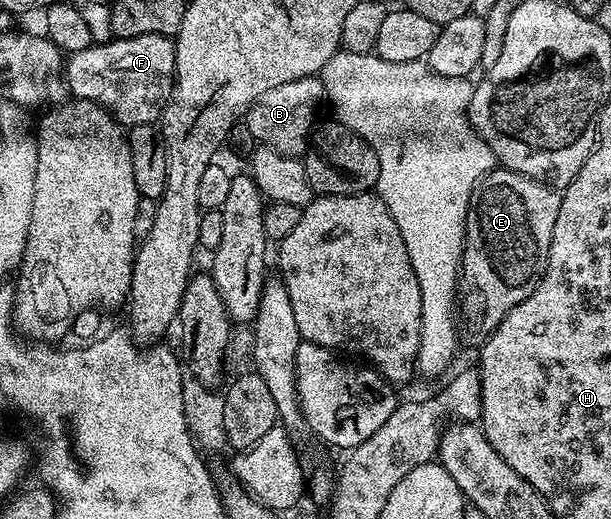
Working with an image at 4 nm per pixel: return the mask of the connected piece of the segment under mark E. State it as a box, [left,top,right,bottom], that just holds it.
[460,168,562,336]

